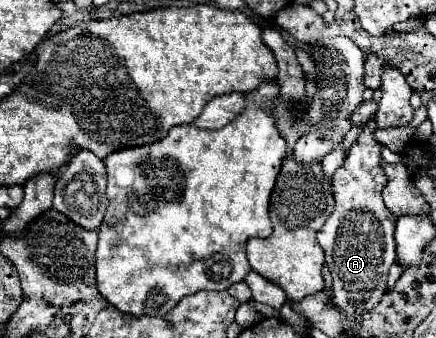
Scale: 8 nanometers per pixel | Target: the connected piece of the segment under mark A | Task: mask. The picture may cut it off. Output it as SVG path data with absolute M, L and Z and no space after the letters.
M363 129L351 145L343 165L333 173L335 209L317 233L317 241L325 251L327 267L333 275L331 301L353 321L357 313L373 309L381 295L387 291L387 275L393 265L395 253L395 221L397 217L387 211L381 191L387 185L383 173L381 145L375 141L373 131Z

